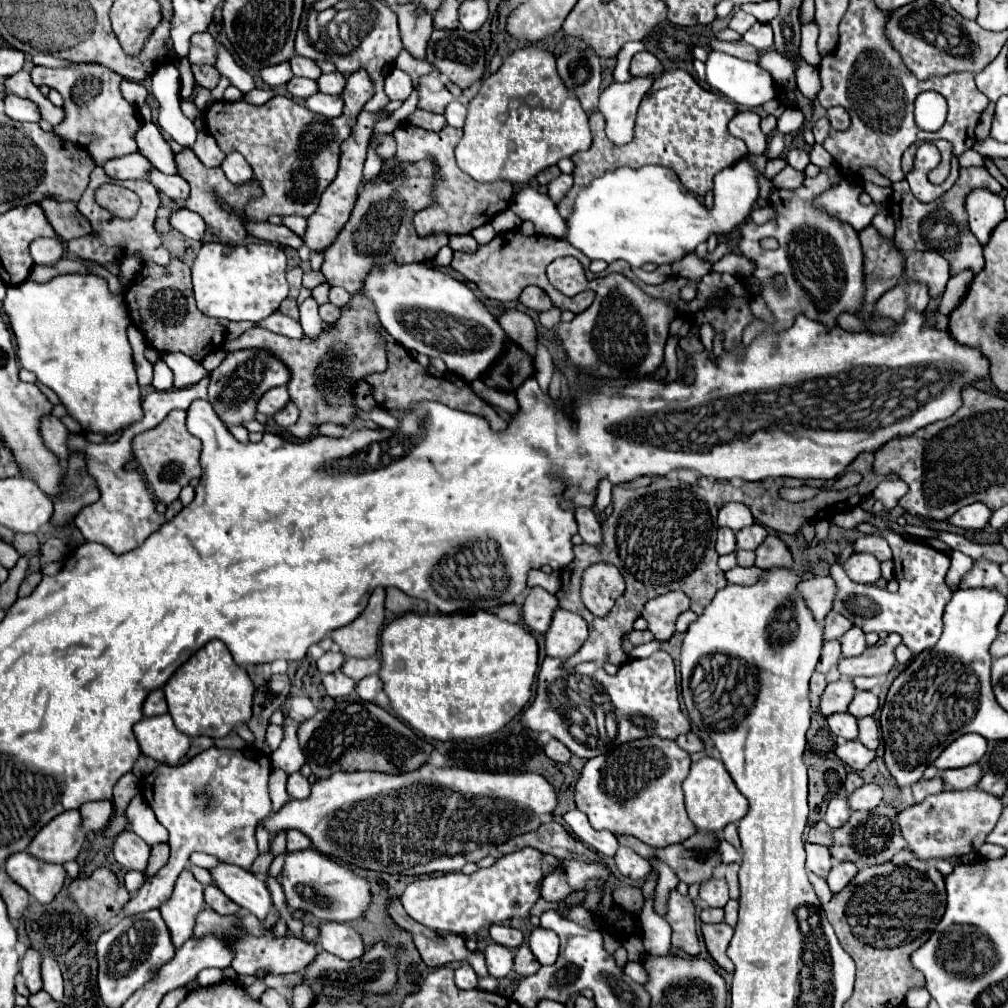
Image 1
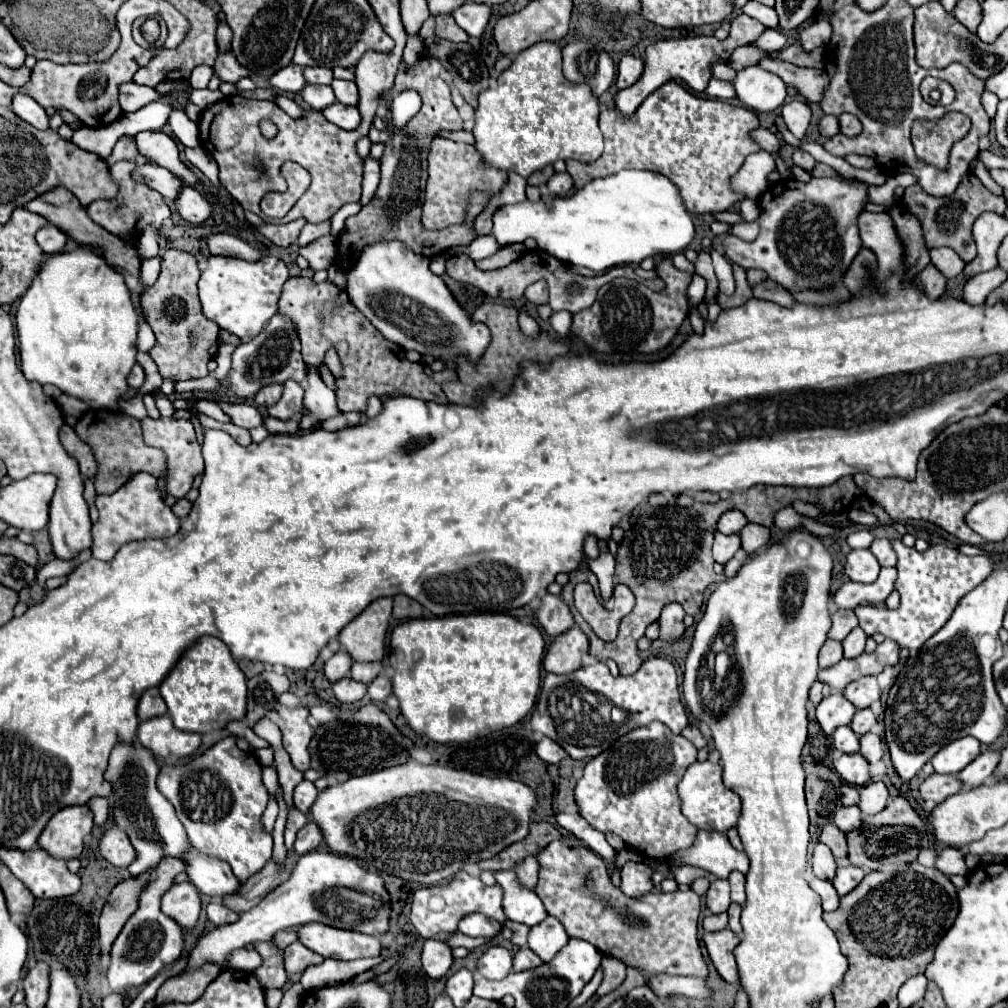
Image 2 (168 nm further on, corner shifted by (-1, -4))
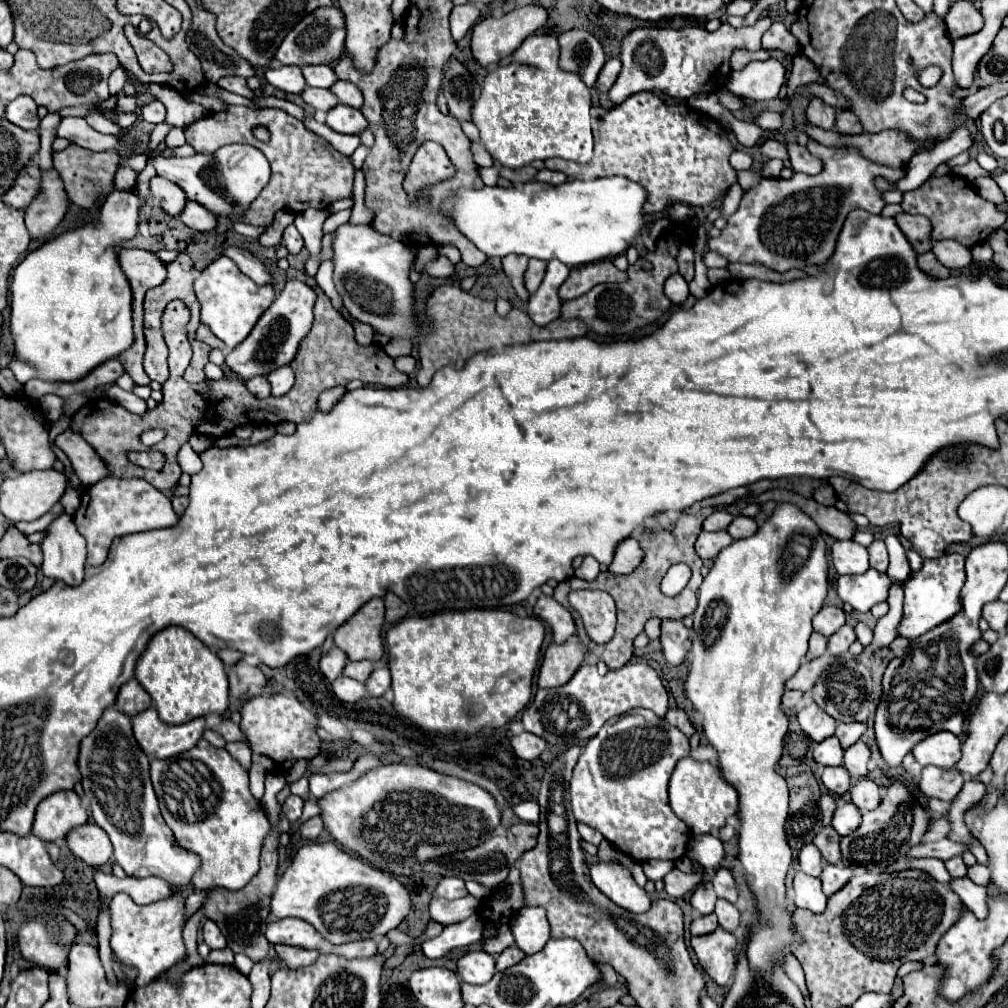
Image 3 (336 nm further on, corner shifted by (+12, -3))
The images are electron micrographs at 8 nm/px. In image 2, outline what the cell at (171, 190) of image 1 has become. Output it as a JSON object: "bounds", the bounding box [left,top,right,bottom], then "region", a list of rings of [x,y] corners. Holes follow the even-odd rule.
{"bounds":[175,186,211,224],"region":[[[189,186],[181,188],[181,194],[177,196],[175,204],[177,204],[177,212],[191,224],[201,224],[211,216],[209,202],[195,188]]]}

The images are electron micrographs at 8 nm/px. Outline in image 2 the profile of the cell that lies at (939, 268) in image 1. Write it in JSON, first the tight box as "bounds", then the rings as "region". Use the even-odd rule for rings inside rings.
{"bounds":[929,248,965,280],"region":[[[935,248],[929,254],[931,254],[931,264],[937,266],[937,270],[941,270],[941,274],[947,280],[961,274],[961,270],[965,266],[965,262],[951,248]]]}

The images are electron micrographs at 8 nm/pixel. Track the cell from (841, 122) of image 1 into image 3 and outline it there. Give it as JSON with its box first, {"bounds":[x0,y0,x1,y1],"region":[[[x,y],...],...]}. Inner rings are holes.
{"bounds":[836,111,864,135],"region":[[[840,111],[836,117],[836,131],[842,135],[858,135],[864,133],[860,119],[852,111]]]}

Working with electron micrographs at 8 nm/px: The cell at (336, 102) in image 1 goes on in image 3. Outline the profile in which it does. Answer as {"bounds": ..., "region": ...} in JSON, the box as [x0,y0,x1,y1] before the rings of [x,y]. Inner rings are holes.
{"bounds":[326,103,368,135],"region":[[[340,103],[328,111],[326,125],[338,133],[360,135],[368,127],[368,121],[362,117],[360,109],[352,109],[352,107],[346,107]]]}

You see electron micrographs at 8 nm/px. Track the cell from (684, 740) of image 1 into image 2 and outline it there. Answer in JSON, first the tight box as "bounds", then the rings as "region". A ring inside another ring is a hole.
{"bounds":[681,726,705,750],"region":[[[687,726],[687,728],[681,732],[681,736],[685,736],[689,742],[693,742],[699,750],[705,746],[705,738],[703,738],[703,734],[699,732],[697,726]]]}

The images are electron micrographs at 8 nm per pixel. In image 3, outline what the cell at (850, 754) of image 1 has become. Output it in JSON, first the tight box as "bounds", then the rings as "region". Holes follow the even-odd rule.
{"bounds":[820,767,850,795],"region":[[[824,767],[820,779],[830,795],[844,795],[850,787],[850,775],[844,767]]]}

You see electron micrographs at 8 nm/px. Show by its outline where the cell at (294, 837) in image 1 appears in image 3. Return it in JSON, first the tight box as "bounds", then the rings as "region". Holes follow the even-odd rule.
{"bounds":[300,817,324,839],"region":[[[312,817],[312,819],[308,819],[308,821],[300,827],[300,833],[302,833],[304,839],[316,839],[316,837],[322,833],[322,829],[324,829],[322,817]]]}

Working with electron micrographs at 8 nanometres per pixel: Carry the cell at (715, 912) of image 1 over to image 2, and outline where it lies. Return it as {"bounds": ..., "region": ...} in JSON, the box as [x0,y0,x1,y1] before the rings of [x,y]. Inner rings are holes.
{"bounds":[703,912,727,932],"region":[[[723,912],[723,914],[715,914],[715,916],[707,916],[707,918],[703,920],[703,928],[705,928],[707,932],[717,932],[717,930],[727,928],[727,914]]]}

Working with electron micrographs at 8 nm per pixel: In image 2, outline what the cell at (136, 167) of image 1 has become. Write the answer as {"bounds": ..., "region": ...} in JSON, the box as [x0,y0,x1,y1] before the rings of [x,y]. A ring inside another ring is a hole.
{"bounds":[137,164,181,200],"region":[[[137,164],[137,178],[171,200],[175,200],[181,190],[181,182],[169,170],[155,164]]]}

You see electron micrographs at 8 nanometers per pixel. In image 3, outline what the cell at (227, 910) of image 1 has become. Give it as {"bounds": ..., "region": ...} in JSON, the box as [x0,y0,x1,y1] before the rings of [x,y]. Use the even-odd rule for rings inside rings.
{"bounds":[204,919,226,949],"region":[[[210,919],[204,923],[204,943],[210,949],[224,949],[226,947],[226,937],[220,933],[218,925]]]}

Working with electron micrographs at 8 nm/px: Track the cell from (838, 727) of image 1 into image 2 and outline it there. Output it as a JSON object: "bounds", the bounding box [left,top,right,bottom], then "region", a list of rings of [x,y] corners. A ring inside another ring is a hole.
{"bounds":[833,726,859,754],"region":[[[839,726],[833,732],[833,744],[835,744],[835,748],[839,748],[841,752],[847,752],[847,754],[859,752],[859,736],[853,734],[853,730],[849,726]]]}

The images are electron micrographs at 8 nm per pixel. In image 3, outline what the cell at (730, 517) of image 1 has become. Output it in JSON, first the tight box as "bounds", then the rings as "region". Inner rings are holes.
{"bounds":[704,509,734,531],"region":[[[716,509],[710,517],[704,519],[704,529],[706,529],[706,531],[722,531],[722,529],[726,529],[726,527],[732,523],[732,519],[734,519],[734,517],[732,517],[728,511]]]}

